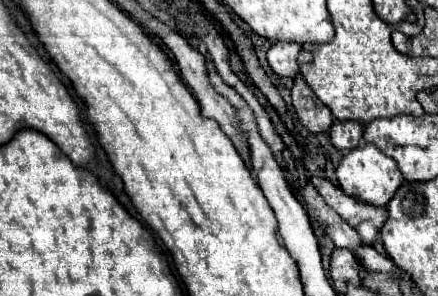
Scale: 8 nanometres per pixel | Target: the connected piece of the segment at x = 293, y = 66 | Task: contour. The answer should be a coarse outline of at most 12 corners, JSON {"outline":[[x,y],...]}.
{"outline":[[275,41],[269,67],[281,77],[299,73],[299,43]]}

